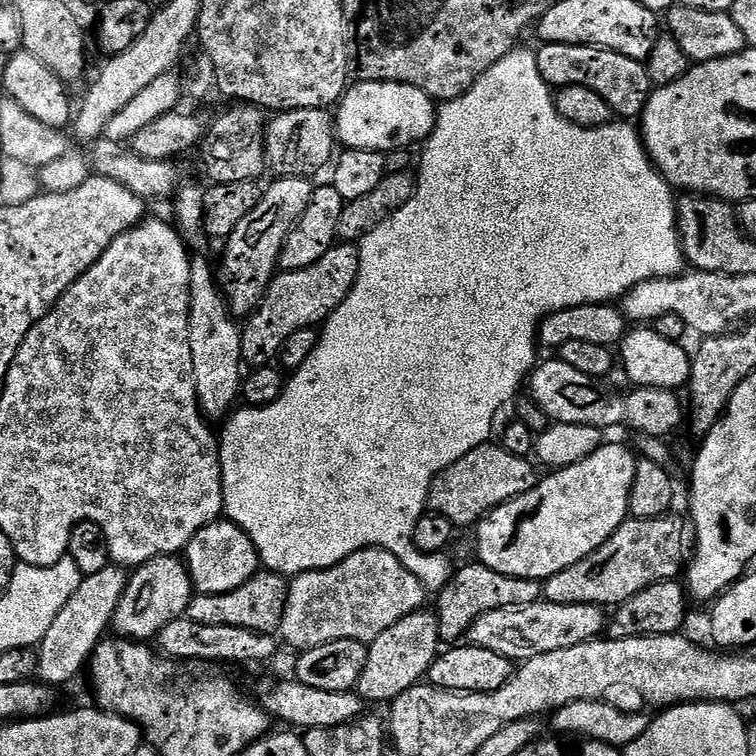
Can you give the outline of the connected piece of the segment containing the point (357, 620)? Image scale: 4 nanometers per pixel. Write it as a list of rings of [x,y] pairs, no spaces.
[[[363,548],[334,566],[304,572],[289,583],[282,633],[296,650],[335,640],[371,642],[382,630],[390,630],[394,622],[425,607],[423,583],[393,552]]]

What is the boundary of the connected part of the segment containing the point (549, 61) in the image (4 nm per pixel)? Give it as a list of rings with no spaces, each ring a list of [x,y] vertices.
[[[541,43],[539,47],[536,52],[538,70],[553,89],[582,86],[594,90],[620,118],[636,118],[643,113],[648,104],[648,97],[654,91],[645,61],[635,60],[609,48],[593,48],[591,44]]]

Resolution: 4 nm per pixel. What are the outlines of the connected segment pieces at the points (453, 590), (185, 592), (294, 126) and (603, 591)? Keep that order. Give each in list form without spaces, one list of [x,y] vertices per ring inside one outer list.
[[[473,562],[460,568],[452,576],[452,581],[440,592],[440,601],[434,605],[436,621],[440,627],[440,639],[445,645],[452,646],[456,640],[467,633],[468,628],[482,614],[490,614],[503,608],[521,608],[537,603],[542,596],[542,584],[539,580],[523,580],[506,574],[498,574],[485,564]]]
[[[175,555],[159,556],[137,567],[130,575],[127,586],[124,588],[122,598],[113,614],[113,629],[122,635],[119,637],[134,642],[153,641],[170,622],[183,617],[187,613],[189,602],[194,595],[194,585],[188,573],[187,565]]]
[[[299,108],[273,115],[271,119],[272,125],[268,128],[268,154],[266,154],[266,158],[270,163],[271,171],[276,171],[277,177],[306,176],[312,178],[315,177],[315,172],[320,172],[328,163],[328,167],[333,163],[334,153],[338,148],[338,137],[331,111],[323,108]]]
[[[670,516],[631,517],[586,559],[545,581],[545,597],[549,603],[558,605],[619,606],[650,585],[675,579],[679,570],[681,573],[684,560],[681,534]]]

